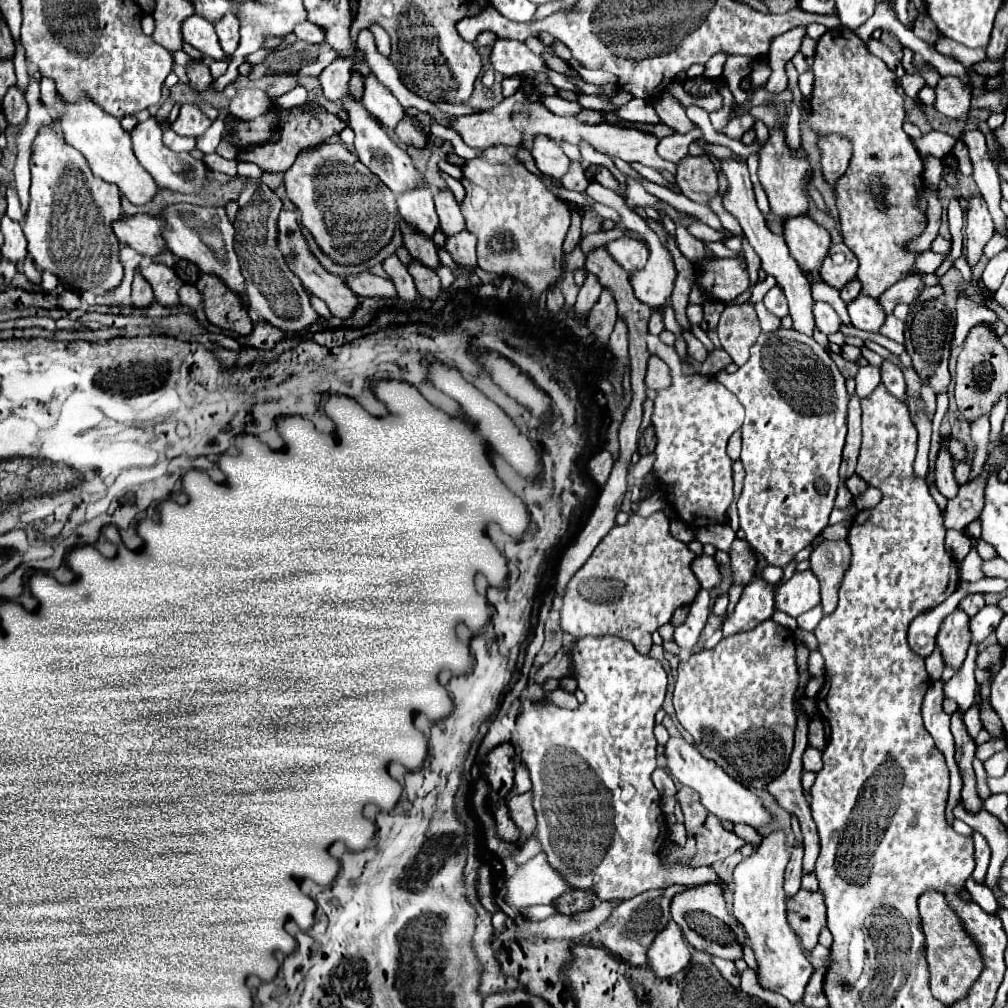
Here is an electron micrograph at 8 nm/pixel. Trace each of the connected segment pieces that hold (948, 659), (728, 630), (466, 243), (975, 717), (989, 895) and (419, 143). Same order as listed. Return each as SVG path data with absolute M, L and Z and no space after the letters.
M959 606L943 620L937 634L937 644L943 652L945 666L959 670L969 648L969 616Z
M759 576L751 584L747 584L733 614L729 614L723 622L723 636L753 630L759 622L769 620L775 612L773 594L775 586L767 584Z
M463 230L459 234L447 236L445 248L453 256L453 260L465 268L477 266L477 256L475 256L475 238L469 234L469 230Z
M975 702L967 712L965 712L965 718L963 718L963 722L965 722L965 726L967 726L967 732L975 738L977 734L979 734L979 730L981 730L981 718L979 718L979 712L981 712L981 708L979 708L979 702Z
M970 877L965 886L967 886L967 892L971 894L973 902L977 902L985 912L989 912L989 914L997 914L999 912L999 904L997 904L993 892L985 884L979 884L979 882L975 882Z
M403 118L401 124L397 124L397 130L395 130L395 136L409 144L409 146L415 146L415 148L425 148L427 146L427 140L425 140L425 134L421 134L421 130L415 128L415 124L409 120L409 118Z

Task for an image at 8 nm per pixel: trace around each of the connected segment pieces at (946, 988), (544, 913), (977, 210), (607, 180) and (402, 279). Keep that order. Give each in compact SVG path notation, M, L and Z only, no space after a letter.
M927 890L919 898L919 912L923 918L923 932L927 944L927 962L931 972L931 992L943 1004L953 1004L955 1000L963 998L969 986L977 980L983 970L983 960L973 944L973 940L963 930L955 912L947 906L943 894L935 890Z
M547 904L547 906L533 906L533 908L525 910L525 916L527 916L529 920L535 920L535 922L545 920L547 916L553 916L553 914L557 914L557 908L555 908L553 904Z
M973 196L969 200L965 232L967 232L967 262L973 268L979 262L985 244L993 238L993 222L985 206L985 200L979 196Z
M589 166L587 172L593 176L595 182L599 182L601 186L605 186L605 188L609 188L609 190L621 192L621 196L625 198L625 194L627 194L627 184L619 182L619 180L605 168L605 166Z
M391 254L391 256L387 256L387 258L383 260L383 270L385 270L385 272L389 274L389 278L393 280L395 288L397 288L397 294L399 294L401 298L405 298L405 300L415 300L415 298L417 298L417 288L415 288L415 284L413 284L413 278L411 278L411 274L407 272L405 264L403 264L395 254Z

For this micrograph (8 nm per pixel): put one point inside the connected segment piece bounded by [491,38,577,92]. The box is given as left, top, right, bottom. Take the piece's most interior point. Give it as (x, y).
(509, 57)

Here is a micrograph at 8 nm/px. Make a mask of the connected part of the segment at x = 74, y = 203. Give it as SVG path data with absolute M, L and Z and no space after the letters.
M39 128L31 144L31 200L23 222L29 242L29 254L35 266L51 270L65 286L103 294L115 288L123 278L123 266L117 258L117 238L111 222L121 218L117 186L95 178L83 154L69 146L63 136L51 128Z

